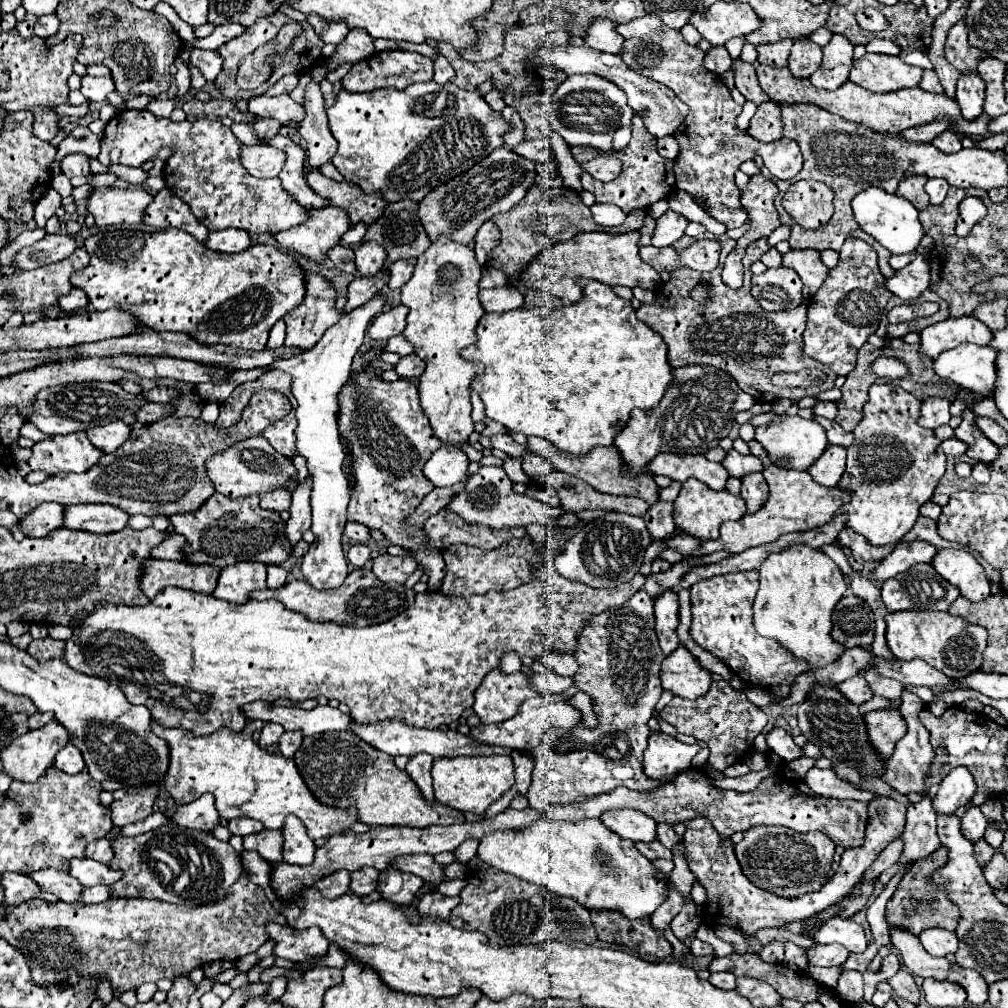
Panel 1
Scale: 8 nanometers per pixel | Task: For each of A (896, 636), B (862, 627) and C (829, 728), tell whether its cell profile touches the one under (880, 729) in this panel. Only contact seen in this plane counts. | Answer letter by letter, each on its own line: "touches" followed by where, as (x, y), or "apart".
A: apart
B: apart
C: touches (871, 741)

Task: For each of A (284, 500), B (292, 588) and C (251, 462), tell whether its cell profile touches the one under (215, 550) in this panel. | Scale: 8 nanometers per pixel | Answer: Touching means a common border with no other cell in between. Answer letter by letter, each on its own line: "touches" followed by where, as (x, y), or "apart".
A: touches (267, 508)
B: apart
C: touches (236, 498)

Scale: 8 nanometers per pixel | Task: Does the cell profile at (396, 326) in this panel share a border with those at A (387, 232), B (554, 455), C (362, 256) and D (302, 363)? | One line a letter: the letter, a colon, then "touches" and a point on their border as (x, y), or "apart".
A: apart
B: apart
C: apart
D: touches (372, 321)

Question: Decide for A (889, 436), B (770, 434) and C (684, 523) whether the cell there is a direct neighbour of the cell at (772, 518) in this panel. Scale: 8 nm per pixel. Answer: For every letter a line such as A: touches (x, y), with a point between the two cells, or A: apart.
A: touches (849, 494)
B: touches (788, 468)
C: touches (722, 525)

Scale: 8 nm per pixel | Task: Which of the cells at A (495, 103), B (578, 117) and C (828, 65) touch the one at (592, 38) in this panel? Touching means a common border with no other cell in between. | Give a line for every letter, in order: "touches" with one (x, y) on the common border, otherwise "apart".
A: apart
B: apart
C: apart

